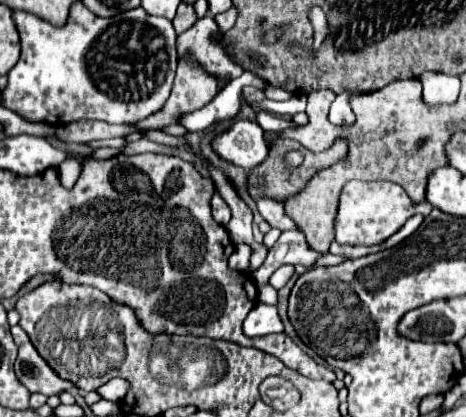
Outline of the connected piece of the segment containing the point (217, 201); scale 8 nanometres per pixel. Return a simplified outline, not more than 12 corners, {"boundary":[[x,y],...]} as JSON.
{"boundary":[[214,191],[210,207],[214,221],[228,225],[230,207]]}

